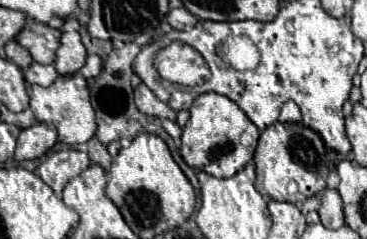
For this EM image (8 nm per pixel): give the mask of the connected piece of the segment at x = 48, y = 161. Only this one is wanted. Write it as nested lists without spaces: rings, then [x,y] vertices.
[[[66,149],[50,153],[38,167],[38,177],[54,191],[56,197],[62,197],[62,189],[70,179],[80,175],[90,167],[90,157],[78,149]]]

